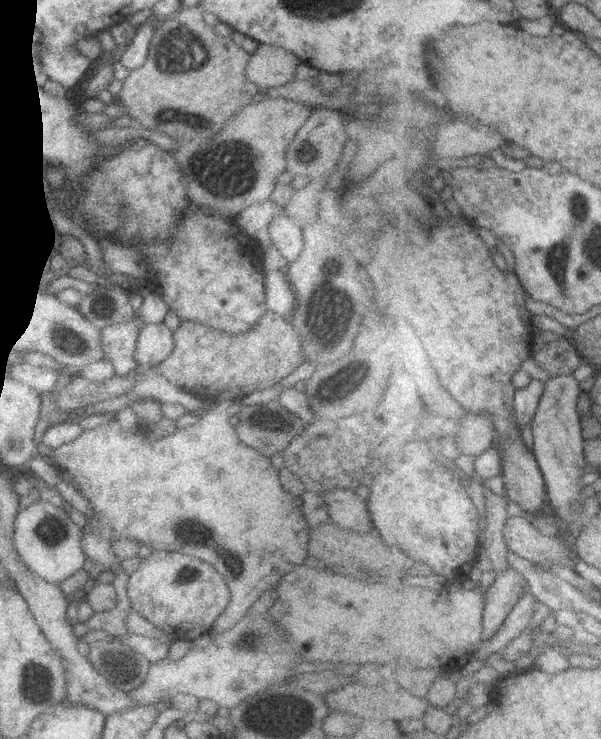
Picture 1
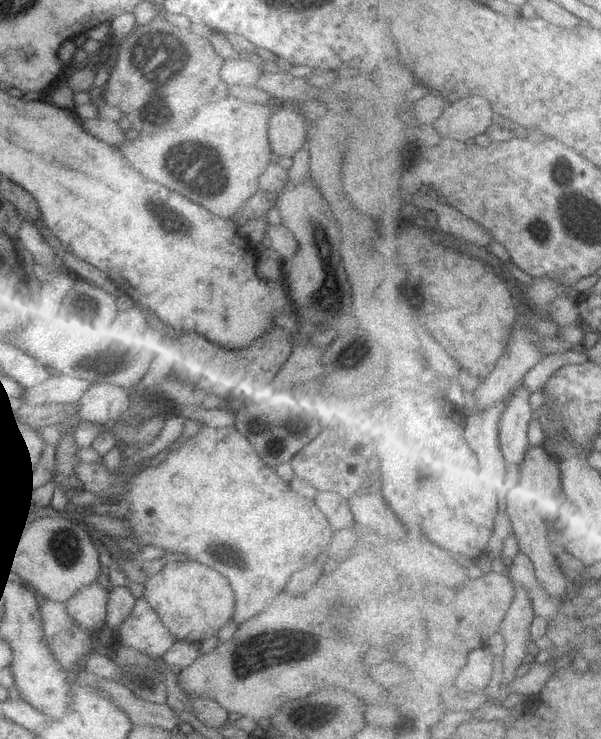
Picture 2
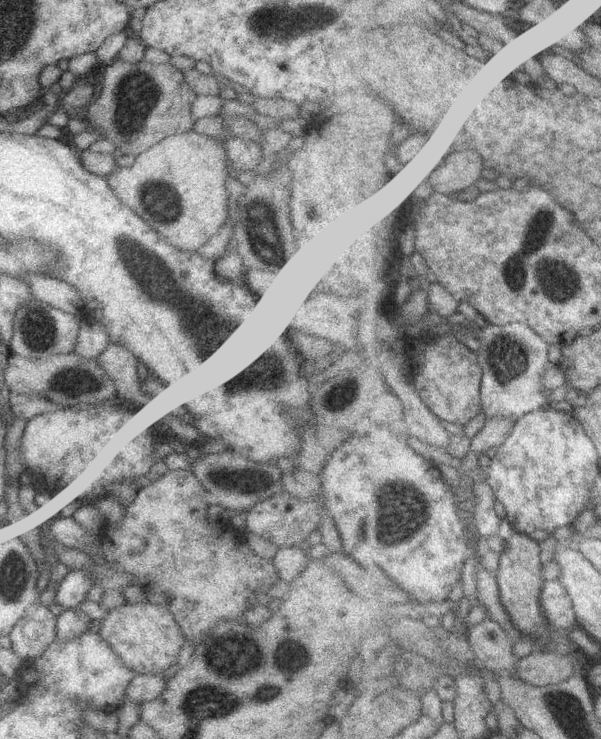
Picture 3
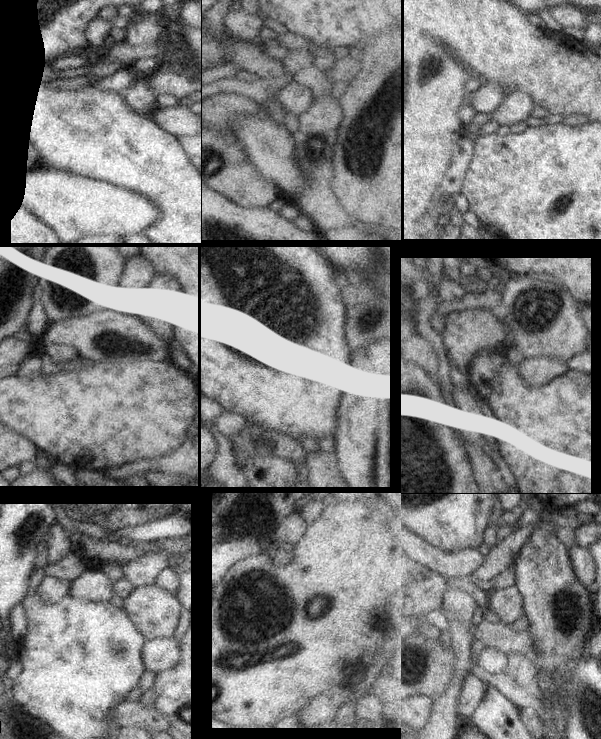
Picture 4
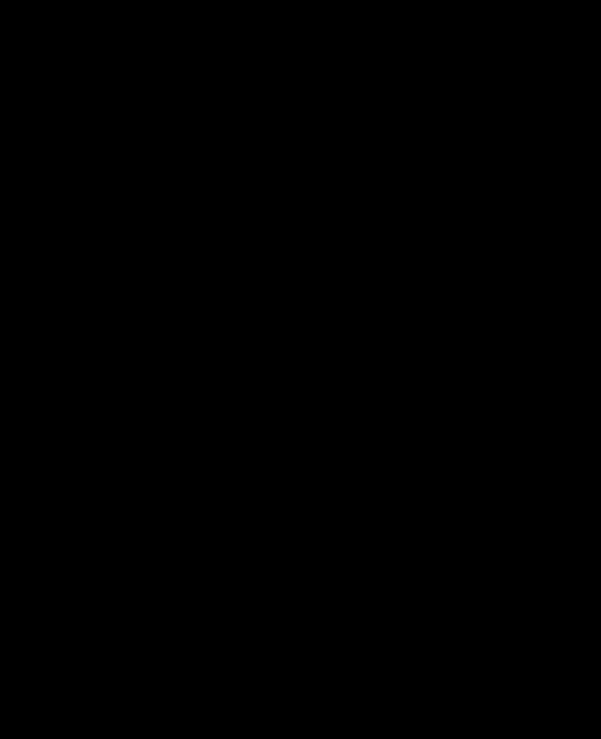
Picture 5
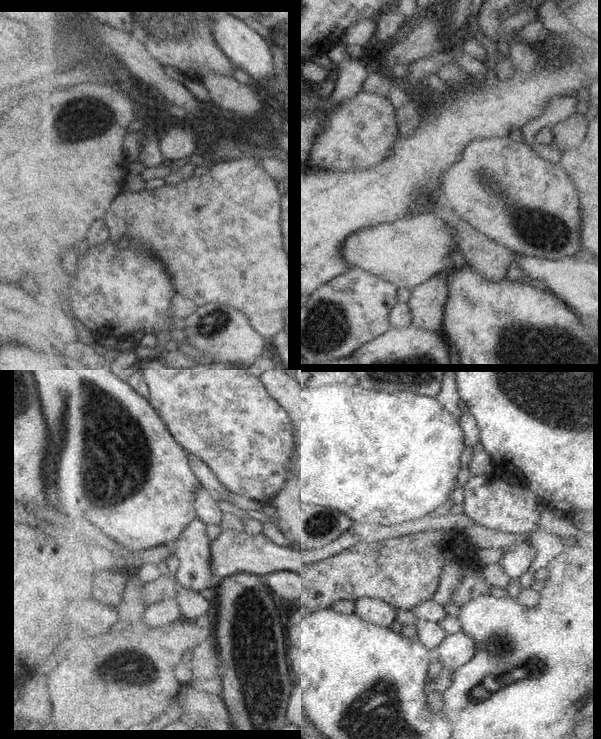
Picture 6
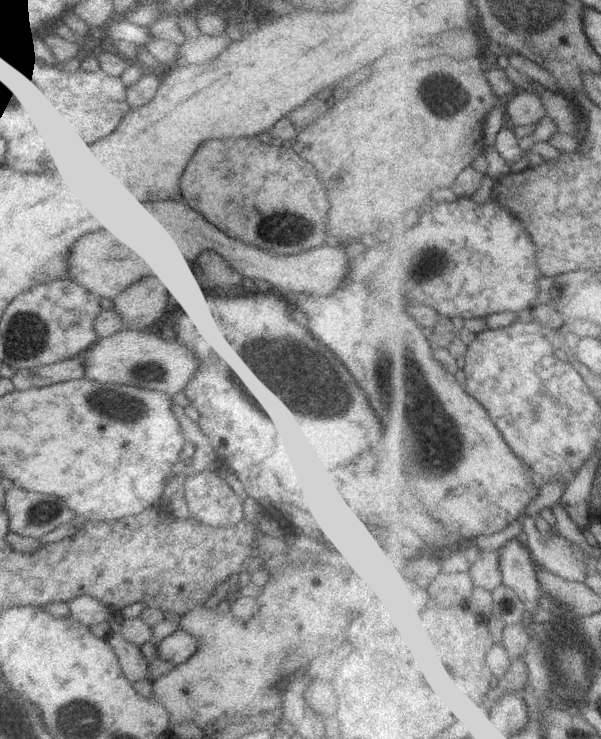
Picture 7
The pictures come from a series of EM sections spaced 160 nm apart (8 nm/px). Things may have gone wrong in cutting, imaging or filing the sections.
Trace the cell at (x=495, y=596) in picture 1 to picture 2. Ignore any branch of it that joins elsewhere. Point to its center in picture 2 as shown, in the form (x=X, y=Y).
(x=517, y=631)

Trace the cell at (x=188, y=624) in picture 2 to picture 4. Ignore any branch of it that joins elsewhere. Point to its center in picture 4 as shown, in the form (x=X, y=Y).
(x=153, y=611)

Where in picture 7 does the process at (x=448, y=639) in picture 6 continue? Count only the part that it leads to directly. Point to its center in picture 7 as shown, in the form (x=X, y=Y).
(x=179, y=647)

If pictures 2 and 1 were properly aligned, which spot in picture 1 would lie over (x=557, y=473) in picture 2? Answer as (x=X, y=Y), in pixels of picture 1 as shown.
(x=551, y=495)

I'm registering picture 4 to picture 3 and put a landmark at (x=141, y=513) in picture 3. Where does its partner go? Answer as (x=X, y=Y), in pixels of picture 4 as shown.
(x=165, y=468)

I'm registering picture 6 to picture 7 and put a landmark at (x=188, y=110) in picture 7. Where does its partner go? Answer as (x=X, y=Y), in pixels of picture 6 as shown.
(x=452, y=118)

